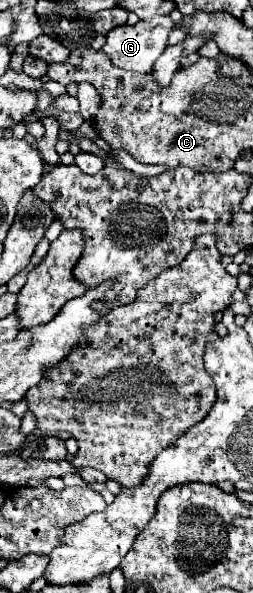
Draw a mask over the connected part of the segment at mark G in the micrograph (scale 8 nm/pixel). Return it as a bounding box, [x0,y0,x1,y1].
[102,16,174,74]

